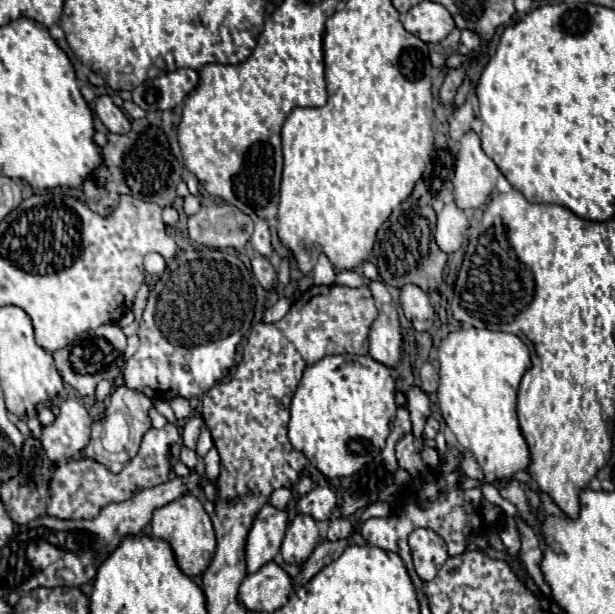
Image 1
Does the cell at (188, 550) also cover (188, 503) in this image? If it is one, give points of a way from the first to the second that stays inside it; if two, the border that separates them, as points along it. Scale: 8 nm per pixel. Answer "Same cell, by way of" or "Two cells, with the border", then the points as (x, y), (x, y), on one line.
Same cell, by way of (191, 523)

